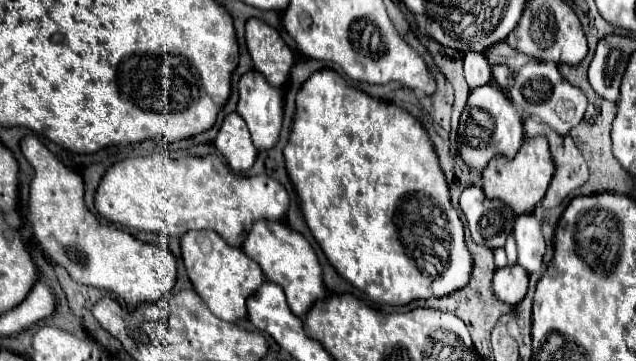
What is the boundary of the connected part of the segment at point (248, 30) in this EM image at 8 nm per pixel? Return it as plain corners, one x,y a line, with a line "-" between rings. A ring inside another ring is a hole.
249,18
245,24
245,38
255,68
265,74
265,80
271,86
281,88
289,80
295,62
293,52
281,34
261,18

